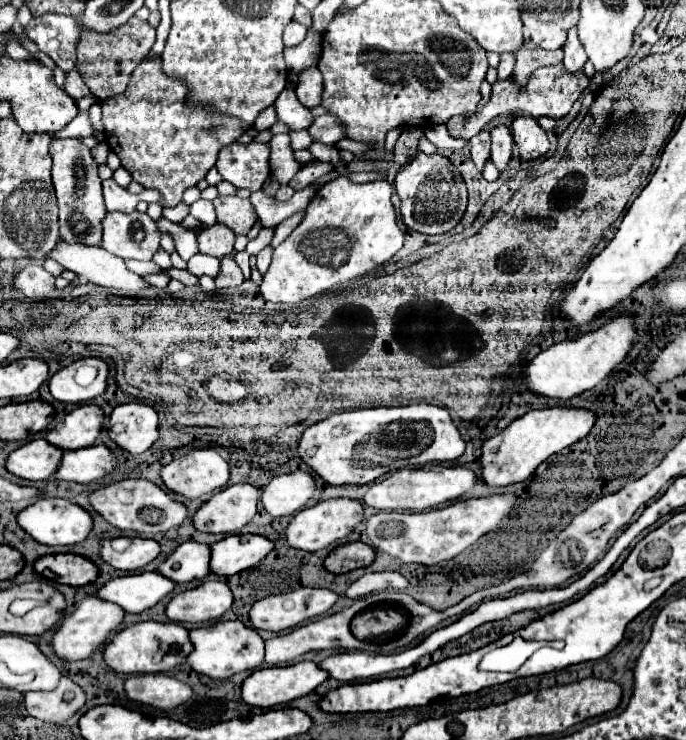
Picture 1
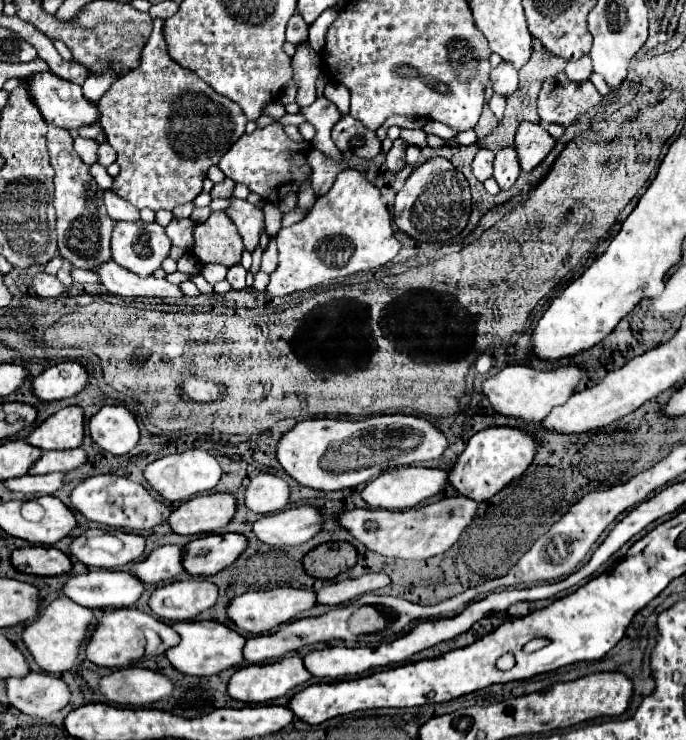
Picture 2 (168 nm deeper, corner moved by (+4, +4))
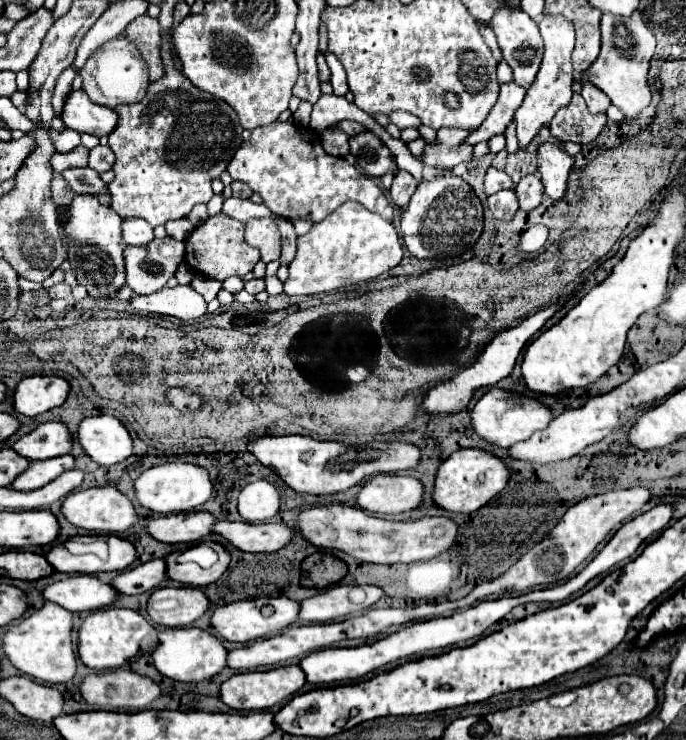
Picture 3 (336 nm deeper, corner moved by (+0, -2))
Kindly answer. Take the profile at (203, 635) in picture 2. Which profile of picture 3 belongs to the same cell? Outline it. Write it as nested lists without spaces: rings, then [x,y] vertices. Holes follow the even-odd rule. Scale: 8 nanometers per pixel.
[[[163,629],[157,635],[157,647],[151,653],[157,671],[173,681],[197,683],[211,679],[227,665],[227,649],[205,629]]]

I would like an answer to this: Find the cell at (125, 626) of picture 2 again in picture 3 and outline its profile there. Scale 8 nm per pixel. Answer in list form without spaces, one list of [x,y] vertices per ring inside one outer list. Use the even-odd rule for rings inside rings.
[[[101,609],[87,615],[79,627],[79,657],[91,669],[117,669],[141,653],[141,641],[155,637],[157,631],[133,609]]]

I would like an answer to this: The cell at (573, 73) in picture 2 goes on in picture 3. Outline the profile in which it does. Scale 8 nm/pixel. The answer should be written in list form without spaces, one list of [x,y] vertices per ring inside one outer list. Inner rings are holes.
[[[583,81],[583,91],[581,91],[587,107],[591,113],[599,115],[599,113],[605,113],[611,105],[611,99],[603,93],[603,91],[597,91],[597,87],[591,87],[591,83],[585,83]]]

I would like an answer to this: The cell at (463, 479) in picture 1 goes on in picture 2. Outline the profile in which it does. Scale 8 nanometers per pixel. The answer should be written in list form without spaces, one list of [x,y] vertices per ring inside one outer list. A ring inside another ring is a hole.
[[[399,467],[387,473],[381,473],[375,481],[367,483],[361,491],[361,497],[367,501],[369,507],[381,507],[381,509],[409,509],[417,507],[421,501],[427,501],[429,497],[441,493],[445,485],[449,483],[449,473],[443,469],[431,469],[431,467]]]

